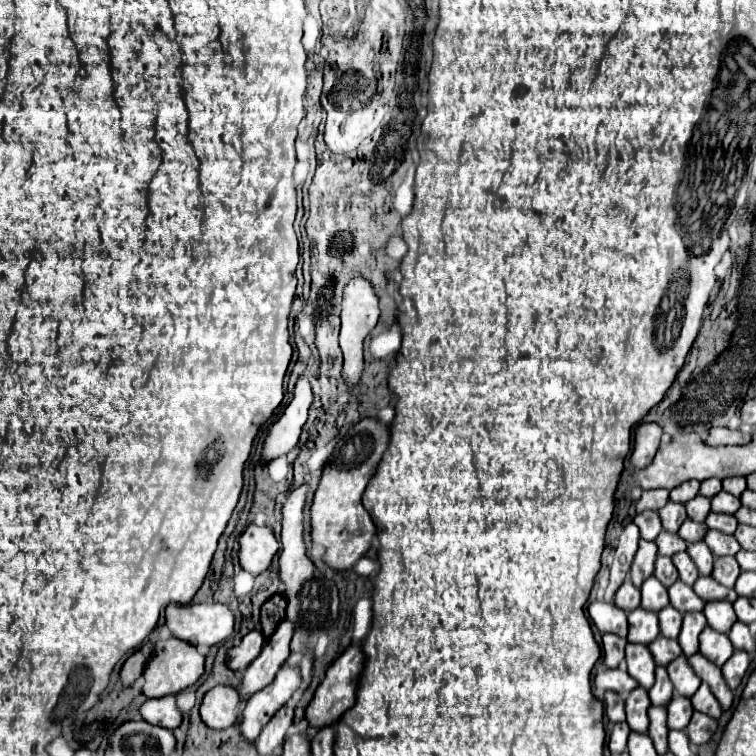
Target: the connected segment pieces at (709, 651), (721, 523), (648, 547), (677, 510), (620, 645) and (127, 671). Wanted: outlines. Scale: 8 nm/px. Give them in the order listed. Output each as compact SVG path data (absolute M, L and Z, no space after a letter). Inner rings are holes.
M710 626L702 630L700 634L700 652L716 666L722 666L732 654L734 654L734 646L728 640L726 634L718 634L716 630L712 630Z
M710 512L704 524L710 530L718 530L718 532L724 532L724 534L734 534L734 530L738 526L738 522L730 514L716 514L716 512Z
M640 540L640 548L636 552L636 558L632 562L632 582L636 588L642 586L646 578L654 574L654 562L656 562L656 544L648 540Z
M668 502L662 510L658 510L660 514L660 520L662 520L662 526L666 532L676 532L682 522L688 518L686 516L686 510L682 504L674 504L674 502Z
M604 634L602 636L604 664L608 668L616 668L620 664L620 660L624 658L624 646L626 646L626 640L624 638L618 638L614 634Z
M146 644L142 648L138 648L138 652L130 658L130 664L128 660L124 662L122 670L120 670L120 682L122 686L130 686L132 682L136 682L140 676L142 676L142 670L144 670L144 658L152 652L152 644ZM134 660L134 664L132 664Z

